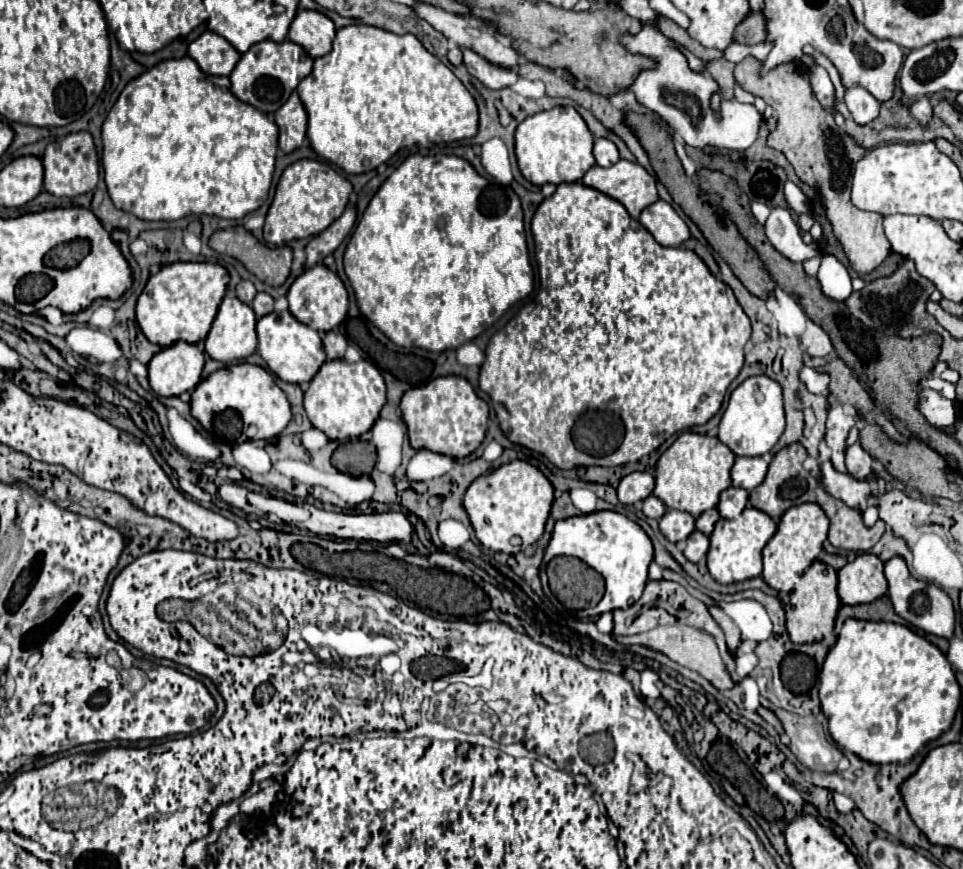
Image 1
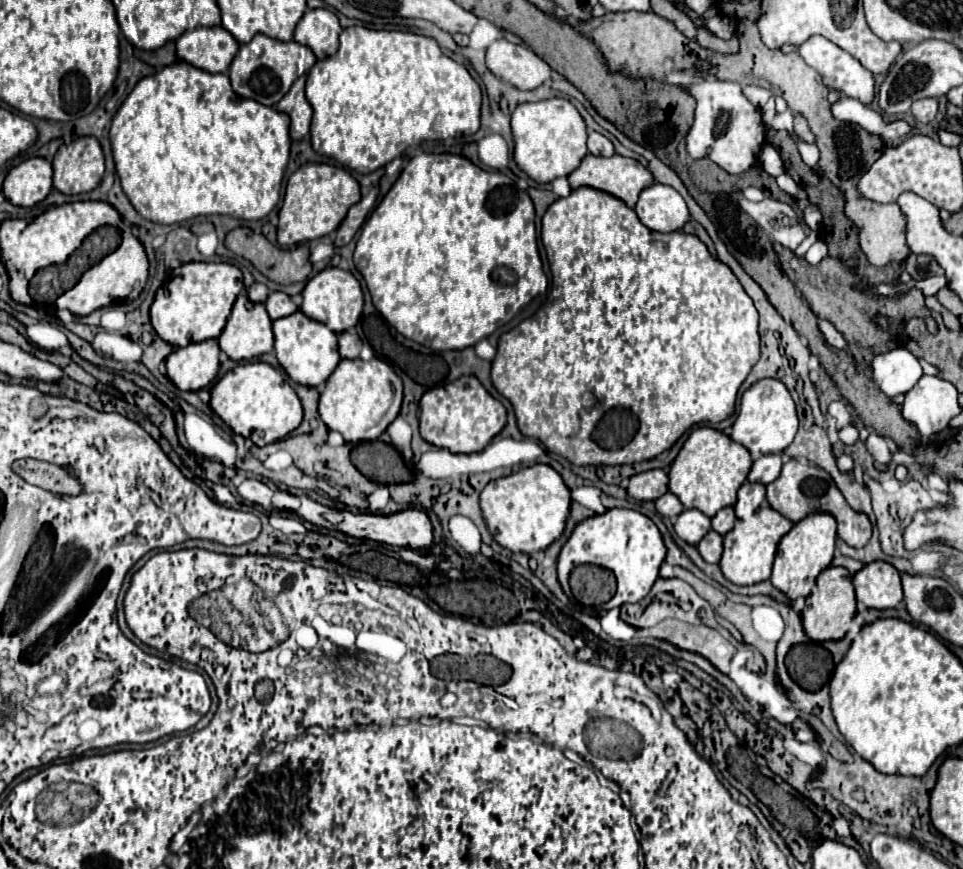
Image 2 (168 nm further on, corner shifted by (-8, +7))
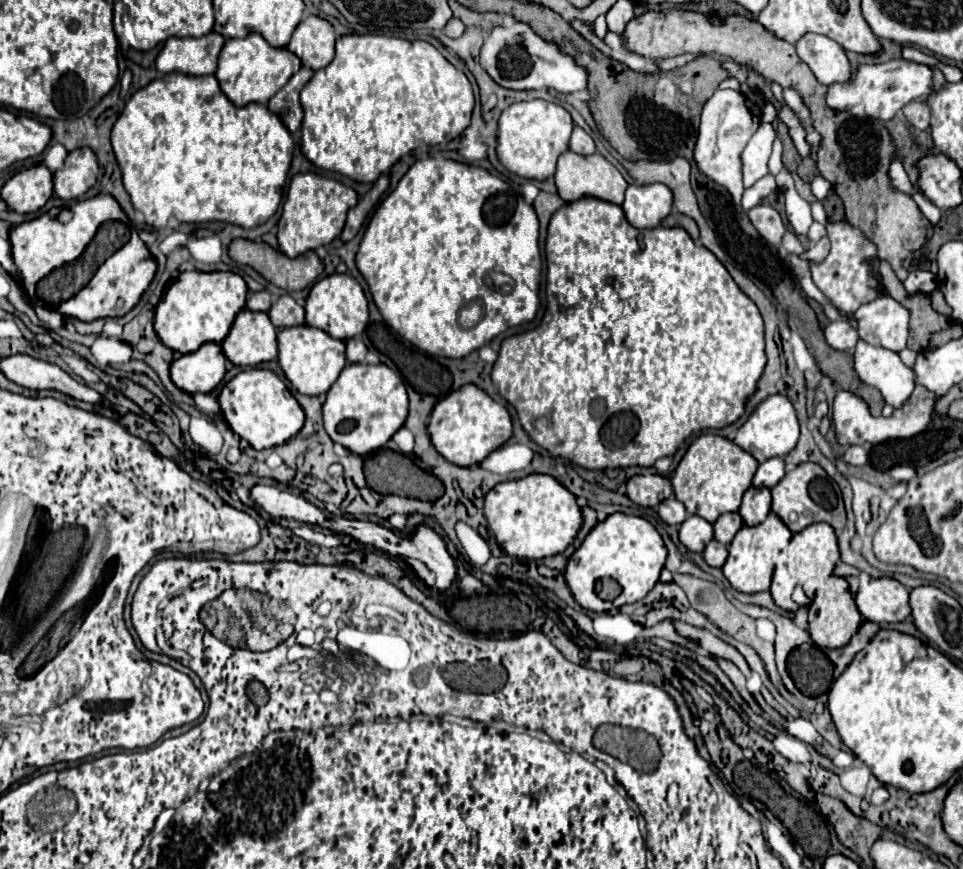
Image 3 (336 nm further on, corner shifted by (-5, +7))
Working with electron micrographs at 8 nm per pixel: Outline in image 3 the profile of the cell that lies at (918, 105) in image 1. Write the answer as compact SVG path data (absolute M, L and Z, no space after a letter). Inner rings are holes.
M914 100L914 102L906 104L906 106L902 108L902 112L904 112L906 120L908 120L914 128L926 130L926 128L930 126L930 108L928 108L928 104L924 104L924 102L920 102L920 100Z

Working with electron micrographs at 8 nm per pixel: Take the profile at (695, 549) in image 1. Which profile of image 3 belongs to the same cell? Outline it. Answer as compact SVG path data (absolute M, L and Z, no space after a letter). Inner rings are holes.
M710 540L702 552L706 564L714 566L714 568L722 568L722 564L726 562L728 558L728 550L726 550L726 544L720 544L718 540Z

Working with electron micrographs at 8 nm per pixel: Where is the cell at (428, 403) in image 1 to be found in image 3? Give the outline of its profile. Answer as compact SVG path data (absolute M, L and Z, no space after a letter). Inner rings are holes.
M464 384L434 404L428 422L428 436L434 448L448 462L458 466L474 466L512 436L512 420L506 406L494 402L478 386Z

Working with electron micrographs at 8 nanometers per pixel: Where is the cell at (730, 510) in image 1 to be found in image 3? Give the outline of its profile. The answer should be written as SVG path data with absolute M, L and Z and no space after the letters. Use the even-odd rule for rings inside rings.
M750 486L744 492L742 506L740 506L740 516L746 526L756 526L760 524L766 514L770 512L770 490L768 488L754 488Z

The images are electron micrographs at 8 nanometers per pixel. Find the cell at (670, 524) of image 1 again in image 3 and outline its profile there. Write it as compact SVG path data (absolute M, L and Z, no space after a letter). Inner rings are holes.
M688 516L678 530L680 542L690 550L690 552L702 552L706 544L714 538L712 524L706 522L700 516Z

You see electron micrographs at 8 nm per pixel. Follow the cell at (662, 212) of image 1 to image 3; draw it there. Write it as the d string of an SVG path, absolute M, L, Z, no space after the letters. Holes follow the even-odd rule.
M630 184L622 210L636 228L656 228L672 212L674 196L666 184Z

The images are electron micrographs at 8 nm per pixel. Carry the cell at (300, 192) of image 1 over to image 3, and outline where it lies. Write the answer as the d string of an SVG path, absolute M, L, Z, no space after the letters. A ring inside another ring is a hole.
M314 172L296 174L290 182L290 188L282 206L282 216L278 220L280 250L286 256L296 258L308 250L330 244L336 236L340 236L346 222L346 212L352 206L356 206L356 202L358 202L356 192L334 178L324 178Z

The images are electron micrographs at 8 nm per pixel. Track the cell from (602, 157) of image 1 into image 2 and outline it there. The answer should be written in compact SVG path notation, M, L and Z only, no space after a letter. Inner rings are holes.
M591 132L587 136L587 150L589 150L589 154L595 154L595 156L613 156L615 154L613 144L599 132Z

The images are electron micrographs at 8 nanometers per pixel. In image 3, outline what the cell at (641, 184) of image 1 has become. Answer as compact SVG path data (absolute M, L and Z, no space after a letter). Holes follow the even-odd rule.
M564 152L558 158L554 180L556 180L558 194L564 202L574 202L582 196L594 196L594 198L600 198L600 200L606 200L606 202L612 202L612 204L622 204L624 192L628 188L628 182L620 174L620 170L616 166L612 166L602 154L582 156L582 154L576 154L576 152Z

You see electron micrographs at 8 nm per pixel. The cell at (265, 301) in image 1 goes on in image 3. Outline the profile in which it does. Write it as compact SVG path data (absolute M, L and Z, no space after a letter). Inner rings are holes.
M290 294L280 296L268 310L268 316L272 324L280 328L290 328L290 326L300 326L304 324L304 308L296 304L296 300Z

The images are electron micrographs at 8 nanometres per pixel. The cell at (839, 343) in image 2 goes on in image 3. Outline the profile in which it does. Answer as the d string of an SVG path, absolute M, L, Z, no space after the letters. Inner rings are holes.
M846 320L830 322L824 328L824 336L826 336L828 344L836 350L850 350L856 346L856 340L858 340L858 332Z

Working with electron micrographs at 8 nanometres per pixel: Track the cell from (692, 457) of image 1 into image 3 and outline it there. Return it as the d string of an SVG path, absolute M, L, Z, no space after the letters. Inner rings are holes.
M702 434L688 446L684 458L674 470L674 496L686 506L688 514L696 514L708 522L716 522L720 514L736 512L740 508L742 494L752 486L752 476L756 468L758 462L754 460L754 456L738 448L728 438L716 434Z

